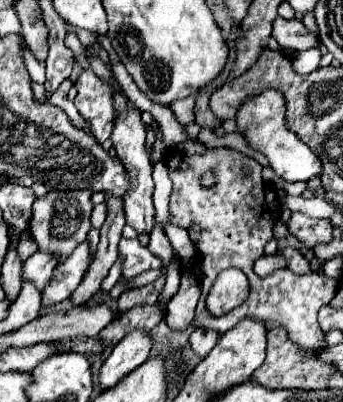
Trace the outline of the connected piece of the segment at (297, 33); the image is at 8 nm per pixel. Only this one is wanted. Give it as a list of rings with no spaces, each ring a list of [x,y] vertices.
[[[276,18],[274,20],[274,30],[272,34],[276,36],[280,48],[288,48],[288,50],[310,50],[310,48],[318,48],[320,40],[316,32],[310,32],[302,20],[284,20],[284,18]]]

